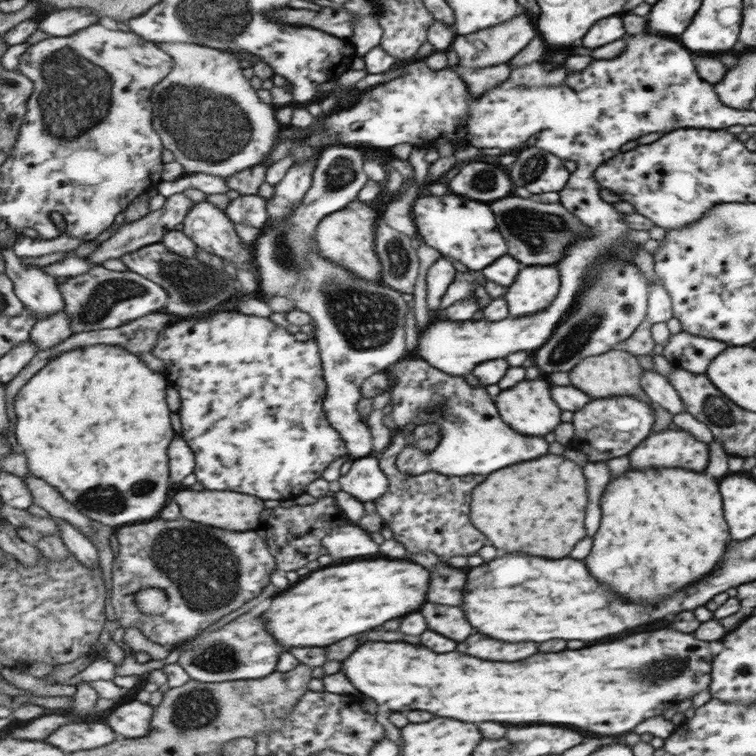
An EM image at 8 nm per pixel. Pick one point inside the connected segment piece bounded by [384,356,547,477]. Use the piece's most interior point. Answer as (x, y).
(474, 439)

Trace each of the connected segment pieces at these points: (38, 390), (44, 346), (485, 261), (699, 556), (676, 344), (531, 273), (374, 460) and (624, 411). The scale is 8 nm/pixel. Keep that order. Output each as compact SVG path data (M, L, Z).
M85 346L85 348L77 348L77 350L65 351L61 356L51 359L51 362L31 378L23 389L17 394L17 402L15 402L14 410L16 414L16 424L14 434L18 444L21 444L27 458L29 458L29 466L33 470L33 474L37 478L47 480L49 484L53 484L55 488L61 490L61 494L65 496L69 502L72 502L78 510L89 515L93 520L107 524L107 526L125 526L125 524L135 524L141 520L151 520L159 516L159 510L163 510L167 506L169 500L169 444L175 438L175 430L171 424L171 410L167 404L167 390L170 383L166 376L159 372L153 371L147 366L139 356L127 352L125 348L119 346Z
M63 310L58 314L41 318L33 328L31 340L41 352L62 344L72 335L71 320L67 311Z
M423 196L423 198L415 198L413 204L411 204L411 216L415 226L417 226L416 234L421 234L421 239L427 246L434 248L439 252L441 257L447 256L447 258L453 258L458 260L466 266L468 270L478 270L485 268L493 260L501 258L503 254L507 254L507 247L505 246L505 240L501 238L501 234L497 232L495 228L495 218L493 214L489 212L489 208L481 202L475 202L475 200L467 200L467 198L461 198L461 196Z
M677 468L643 472L627 470L605 486L601 496L601 524L593 536L591 552L583 562L589 566L589 574L617 596L631 600L633 604L647 606L657 604L687 584L695 584L707 576L713 568L717 568L727 542L729 534L721 514L721 496L713 478Z
M679 332L669 336L661 355L674 367L690 374L704 375L707 364L725 350L725 344L709 338Z
M554 265L523 266L520 272L503 293L508 314L515 318L548 308L560 288Z
M367 456L354 459L349 470L338 478L339 490L347 492L357 502L374 502L388 492L388 478L381 470L378 456Z
M609 396L591 400L573 414L573 428L577 430L577 444L589 462L622 457L639 445L647 434L651 434L654 412L649 404L631 396Z

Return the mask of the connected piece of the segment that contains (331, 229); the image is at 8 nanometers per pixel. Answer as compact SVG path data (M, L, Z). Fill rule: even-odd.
M355 199L347 206L323 216L315 226L314 240L319 254L333 262L339 268L349 270L351 274L359 276L361 280L379 283L381 278L381 262L375 258L373 252L373 226L375 226L375 212L368 204Z

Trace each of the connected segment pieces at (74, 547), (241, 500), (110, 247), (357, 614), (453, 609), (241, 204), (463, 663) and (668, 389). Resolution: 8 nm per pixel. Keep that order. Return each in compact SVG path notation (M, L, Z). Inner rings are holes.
M59 519L59 527L61 527L61 538L72 554L75 554L91 570L101 566L99 549L88 535L83 534L81 530L77 530L72 524L63 519Z
M185 490L175 494L177 504L183 510L183 516L201 524L225 528L225 530L253 530L259 524L259 516L265 510L265 502L261 498L249 494L235 494L235 492L193 492Z
M183 193L174 194L169 197L167 204L165 204L161 210L151 212L149 216L145 216L145 218L139 222L139 226L137 226L137 222L133 222L133 224L122 224L124 215L123 213L117 214L117 218L115 218L115 222L113 222L115 227L119 227L117 234L110 235L110 237L105 240L105 244L101 244L101 246L89 256L89 260L91 260L93 264L103 264L103 262L107 262L107 260L121 258L121 256L129 254L129 252L137 252L137 250L141 250L141 248L145 248L145 246L149 246L149 244L162 242L168 232L175 230L179 224L184 224L187 213L189 213L195 205L196 203L193 202L189 196L185 196Z
M365 560L329 566L311 572L291 590L279 594L263 614L267 630L287 648L323 648L341 638L375 628L405 612L417 610L425 600L425 568L405 560Z
M425 602L419 608L419 612L423 614L429 630L433 630L445 638L451 638L455 642L461 642L475 632L467 624L467 620L463 618L463 614L457 606L441 606L441 604Z
M241 195L229 202L226 213L235 223L245 223L260 228L266 228L269 220L267 199L258 195Z
M653 630L653 632L641 632L641 634L633 634L627 636L623 640L615 640L615 642L607 642L607 644L595 644L589 648L579 648L579 650L561 650L561 652L553 652L553 654L533 654L533 658L521 660L521 662L489 662L489 660L479 660L479 658L471 658L459 652L449 652L449 654L435 654L423 646L413 646L407 642L365 642L359 648L355 648L339 666L339 672L343 670L343 676L353 684L353 688L359 690L358 693L365 694L366 697L373 698L376 704L387 704L389 710L395 712L405 712L405 710L425 710L431 712L433 716L443 716L443 718L457 718L461 722L501 722L501 724L529 724L529 722L541 722L541 724L563 724L563 726L575 726L593 734L625 734L629 732L633 726L637 726L639 722L651 718L651 716L659 716L663 710L671 708L681 702L681 698L691 698L694 694L699 694L701 690L708 688L711 681L711 658L723 650L721 642L701 642L697 638L693 638L691 634L683 634L677 630ZM671 658L677 660L681 658L681 668L671 668Z
M646 370L641 380L641 386L649 400L657 402L667 412L672 415L683 412L685 405L667 378L660 376L655 371Z

